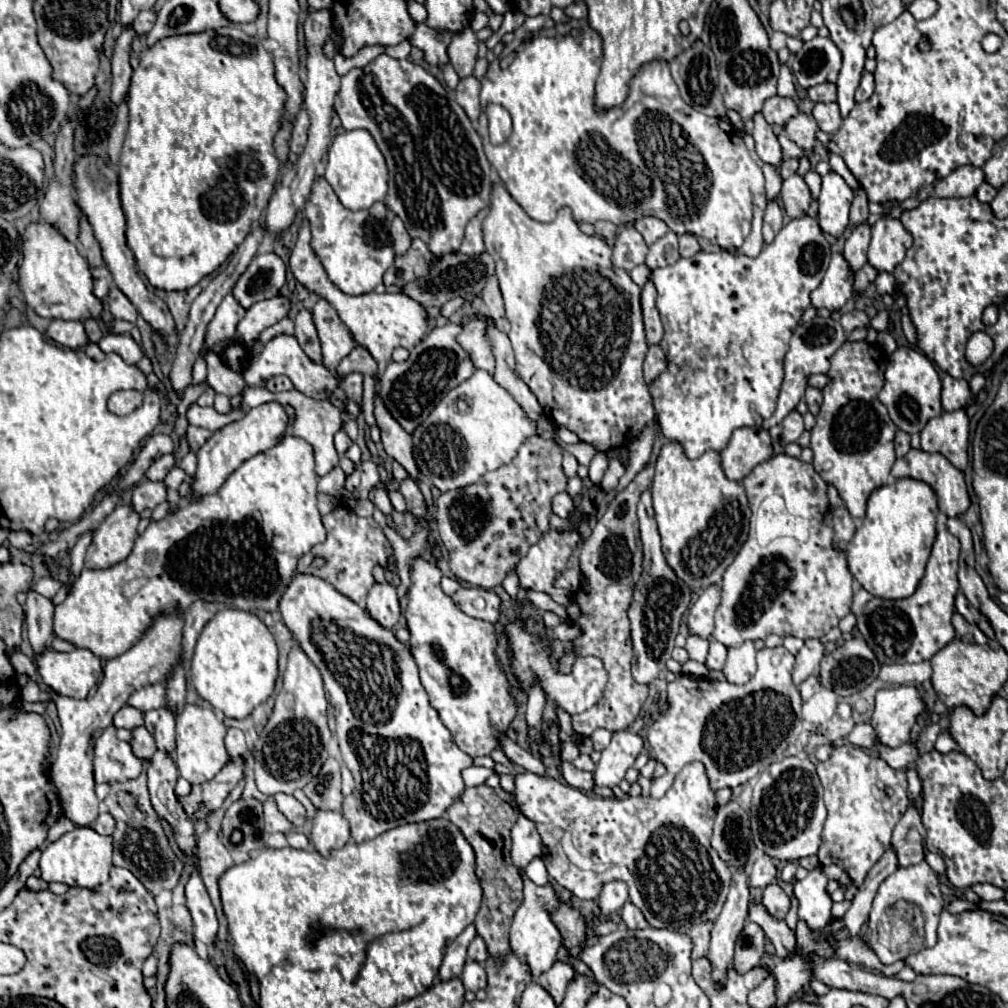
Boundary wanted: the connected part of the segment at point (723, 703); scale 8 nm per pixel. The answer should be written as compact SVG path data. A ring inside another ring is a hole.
M779 646L757 652L757 672L743 686L729 686L727 680L693 680L679 674L669 684L669 708L657 716L647 736L655 758L667 768L661 778L651 782L651 796L661 798L677 772L693 760L705 764L713 790L745 784L761 768L767 768L773 762L775 748L801 718L801 694L791 680L793 664L795 656Z

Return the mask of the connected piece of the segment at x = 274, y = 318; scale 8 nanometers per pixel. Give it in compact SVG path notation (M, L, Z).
M275 296L275 298L269 298L269 300L261 300L257 304L253 304L243 320L237 324L237 332L235 332L235 340L241 342L241 344L247 344L247 342L253 342L259 338L259 334L277 324L279 320L283 320L289 312L291 304L287 298L283 296Z

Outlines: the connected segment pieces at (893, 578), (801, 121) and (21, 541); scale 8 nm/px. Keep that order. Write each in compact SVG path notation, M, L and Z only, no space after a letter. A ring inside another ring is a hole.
M901 478L873 490L867 500L867 516L863 518L863 526L855 532L853 540L847 546L847 564L851 576L871 596L877 598L901 600L913 596L925 574L927 558L931 556L931 546L935 542L935 520L937 520L937 496L925 482L913 478Z
M799 112L795 118L791 118L787 124L785 124L785 132L787 136L797 144L801 146L803 150L811 150L813 144L815 144L815 132L817 132L817 122L811 114L803 114Z
M19 530L19 532L9 532L9 542L15 546L15 548L21 548L25 552L31 552L35 550L35 544L33 544L33 536L25 530Z

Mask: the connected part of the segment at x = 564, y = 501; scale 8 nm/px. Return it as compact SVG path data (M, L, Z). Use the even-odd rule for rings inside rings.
M563 492L553 498L553 510L557 516L569 516L575 510L575 504L573 504L571 496L567 492Z

